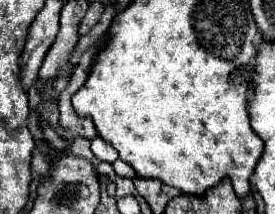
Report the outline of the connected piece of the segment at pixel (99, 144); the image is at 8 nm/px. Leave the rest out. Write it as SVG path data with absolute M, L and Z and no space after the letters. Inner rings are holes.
M94 137L94 139L92 139L90 149L92 149L92 153L96 155L96 159L100 159L100 161L114 163L114 161L118 159L116 149L114 149L114 147L112 147L108 141L104 141L104 139L100 139L100 137Z

